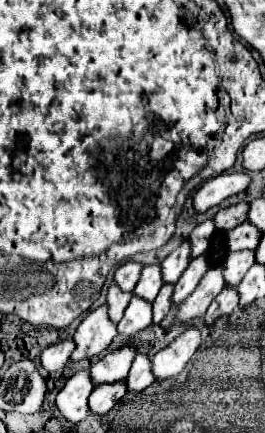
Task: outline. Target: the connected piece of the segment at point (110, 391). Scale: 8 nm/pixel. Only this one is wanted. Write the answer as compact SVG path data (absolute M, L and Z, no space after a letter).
M115 381L115 385L97 385L97 389L89 397L89 409L91 413L105 415L109 407L115 405L117 399L121 399L127 393L127 381Z

